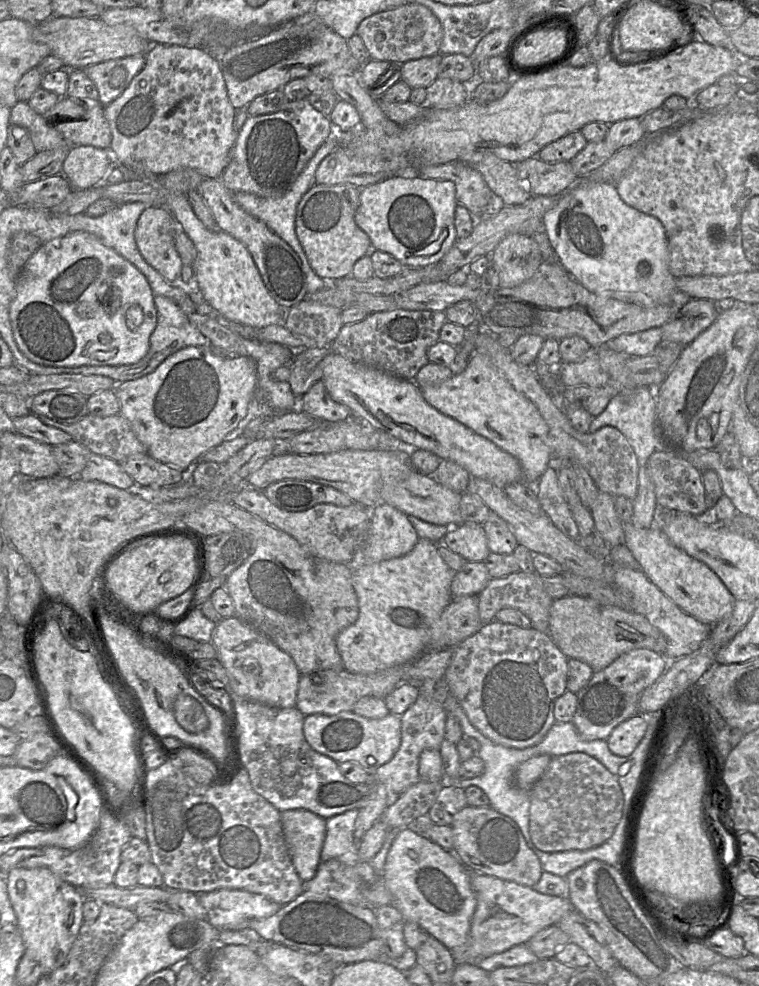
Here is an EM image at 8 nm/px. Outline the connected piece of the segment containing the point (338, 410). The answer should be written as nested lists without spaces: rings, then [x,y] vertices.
[[[322,380],[298,398],[298,408],[329,423],[342,421],[351,415],[347,406],[331,398]]]

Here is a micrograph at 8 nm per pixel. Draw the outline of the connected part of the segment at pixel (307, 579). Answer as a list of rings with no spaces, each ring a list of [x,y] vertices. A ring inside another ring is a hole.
[[[210,502],[183,516],[181,524],[195,529],[205,537],[232,531],[241,531],[248,535],[253,543],[253,553],[226,578],[226,590],[233,600],[235,616],[289,654],[301,675],[343,668],[335,639],[343,629],[352,625],[359,615],[358,599],[352,584],[351,565],[312,555],[289,534],[232,502]]]

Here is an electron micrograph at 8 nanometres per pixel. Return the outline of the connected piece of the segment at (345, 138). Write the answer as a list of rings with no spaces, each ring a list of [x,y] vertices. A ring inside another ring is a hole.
[[[334,131],[327,138],[327,140],[320,146],[320,148],[316,151],[314,156],[310,159],[306,167],[303,169],[303,171],[300,173],[296,181],[293,183],[290,190],[281,197],[266,198],[247,192],[234,193],[235,201],[247,213],[264,222],[275,234],[277,234],[280,238],[282,238],[299,256],[302,263],[302,269],[306,277],[308,295],[314,294],[319,290],[324,289],[327,286],[333,286],[335,280],[323,279],[319,277],[310,266],[305,251],[296,235],[295,220],[296,220],[297,206],[301,201],[302,197],[304,196],[304,194],[306,194],[306,192],[308,192],[314,185],[316,185],[315,172],[319,164],[322,162],[322,160],[325,157],[327,157],[329,154],[331,154],[338,147],[350,143],[351,136],[352,136],[352,132]]]

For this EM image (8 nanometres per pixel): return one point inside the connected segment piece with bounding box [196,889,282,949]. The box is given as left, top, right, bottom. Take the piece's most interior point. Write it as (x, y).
(230, 911)

